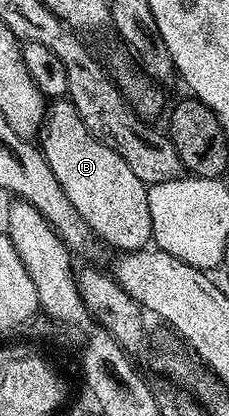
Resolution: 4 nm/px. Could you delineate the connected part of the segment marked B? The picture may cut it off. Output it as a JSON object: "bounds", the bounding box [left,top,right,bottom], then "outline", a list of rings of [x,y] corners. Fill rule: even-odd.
{"bounds":[42,98,152,253],"outline":[[[56,98],[47,105],[43,140],[42,151],[50,170],[54,170],[54,178],[58,178],[58,186],[66,190],[66,198],[74,202],[74,210],[90,222],[101,241],[109,249],[120,248],[116,250],[121,253],[147,249],[152,244],[149,185],[144,184],[110,146],[86,130],[86,122],[82,122],[71,100]]]}

